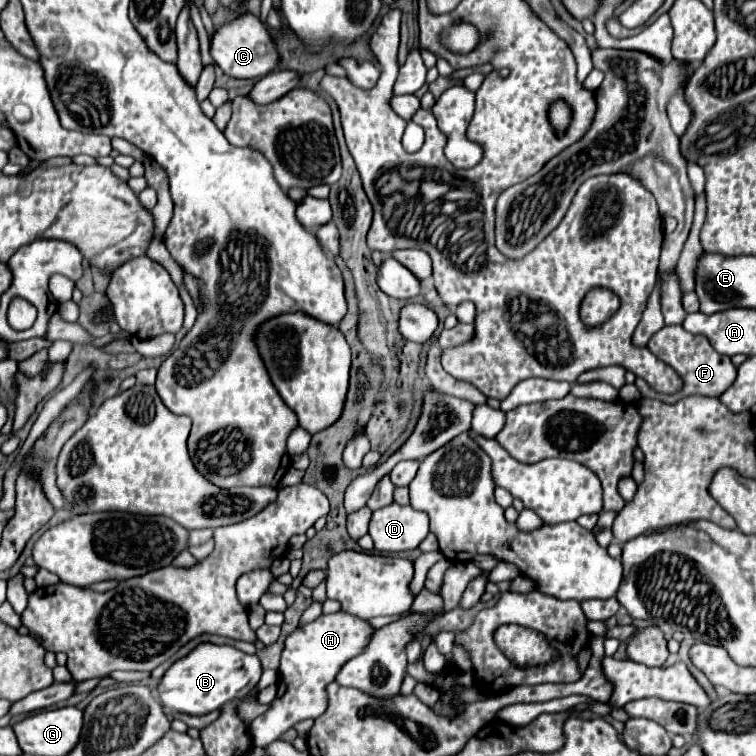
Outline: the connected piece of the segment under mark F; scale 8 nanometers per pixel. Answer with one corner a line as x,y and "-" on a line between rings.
677,324
677,326
665,326
661,332
657,332
653,336
653,340
649,340
647,348
657,358
661,358
665,364
669,364
683,378
683,386
675,394
661,394
661,392
655,392
643,378
637,378
635,386
639,388
639,392
641,392
643,398
657,398
661,402
675,404
677,400
681,400
685,396
691,396
691,394
721,396
733,384
733,380
737,376
737,368
731,364
731,360
727,356
717,356
713,352
713,346
709,344
709,340
705,336
695,336
695,334
685,332
685,328
681,324

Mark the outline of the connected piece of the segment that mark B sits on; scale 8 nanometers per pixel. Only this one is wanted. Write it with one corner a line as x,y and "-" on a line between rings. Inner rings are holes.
199,644
193,652
179,658
161,678
157,692
165,708
185,714
207,714
221,708
225,702
245,696
261,678
261,662
233,646

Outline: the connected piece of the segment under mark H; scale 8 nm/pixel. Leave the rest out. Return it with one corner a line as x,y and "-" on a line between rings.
343,610
335,614
321,614
317,620
295,628
287,636
285,648
281,652
277,696
269,704
269,710
257,716
249,726
255,746
263,748
275,742
299,720
319,718
327,710
327,684
335,680
337,672
347,660
359,656
367,648
373,632
375,628
367,620

